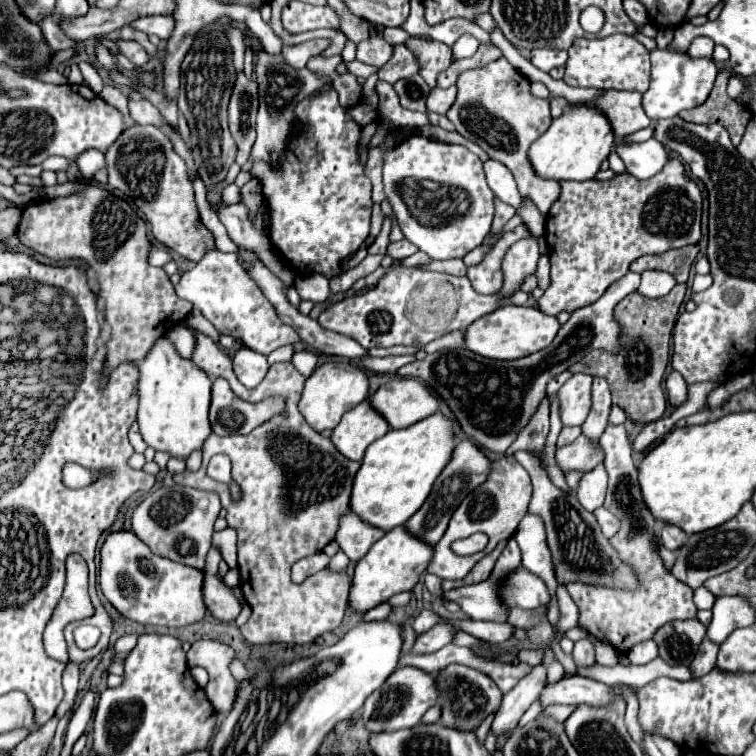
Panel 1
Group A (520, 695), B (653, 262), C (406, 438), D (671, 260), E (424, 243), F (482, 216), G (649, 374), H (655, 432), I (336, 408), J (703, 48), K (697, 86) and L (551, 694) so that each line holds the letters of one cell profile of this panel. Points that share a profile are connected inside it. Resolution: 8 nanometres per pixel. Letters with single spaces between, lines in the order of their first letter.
A
B D
C
E F
G
H
I
J
K
L

